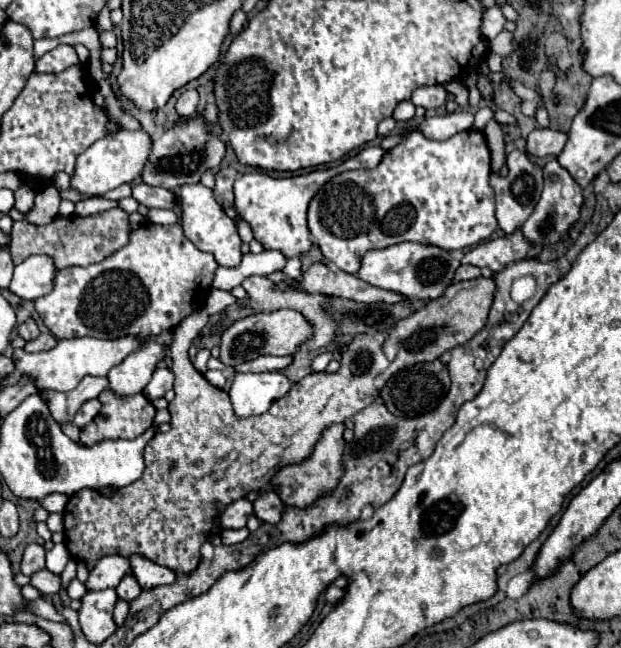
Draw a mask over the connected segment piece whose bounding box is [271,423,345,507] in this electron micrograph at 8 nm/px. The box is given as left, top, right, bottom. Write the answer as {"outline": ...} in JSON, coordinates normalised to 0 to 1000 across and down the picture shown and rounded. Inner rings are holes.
{"outline":[[[536,653],[530,656],[514,681],[507,684],[501,702],[494,708],[488,708],[485,715],[469,715],[469,718],[456,718],[436,739],[443,761],[449,764],[449,770],[459,779],[475,779],[475,782],[494,782],[494,776],[501,776],[501,770],[507,770],[507,764],[520,764],[520,758],[533,758],[533,752],[539,752],[539,739],[546,739],[546,733],[552,730],[549,721],[549,702],[552,702],[552,653]]]}

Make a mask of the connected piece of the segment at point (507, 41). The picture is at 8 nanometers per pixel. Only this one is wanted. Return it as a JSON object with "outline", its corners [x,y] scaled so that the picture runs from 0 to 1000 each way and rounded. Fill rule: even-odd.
{"outline":[[[807,48],[794,63],[787,63],[787,76],[810,85],[823,85],[823,54],[820,48]]]}

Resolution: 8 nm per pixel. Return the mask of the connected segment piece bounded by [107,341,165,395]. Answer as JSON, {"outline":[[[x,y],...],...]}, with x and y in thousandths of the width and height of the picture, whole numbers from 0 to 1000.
{"outline":[[[230,526],[224,539],[217,539],[198,560],[185,563],[172,582],[176,597],[185,603],[185,610],[217,610],[227,606],[230,597],[243,588],[246,573],[253,569],[253,560],[262,557],[266,532],[253,526]]]}

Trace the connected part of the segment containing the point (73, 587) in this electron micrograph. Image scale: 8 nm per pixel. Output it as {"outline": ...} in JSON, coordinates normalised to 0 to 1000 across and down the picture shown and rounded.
{"outline":[[[121,890],[121,894],[114,894],[111,903],[108,903],[108,915],[111,915],[114,924],[130,924],[130,921],[140,915],[140,909],[137,909],[137,903]]]}

